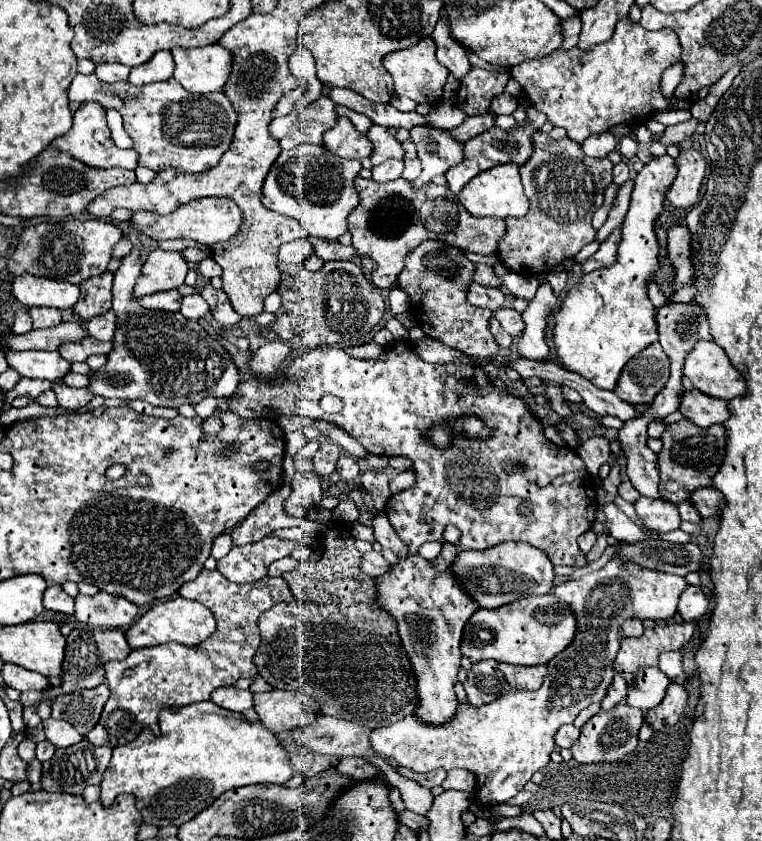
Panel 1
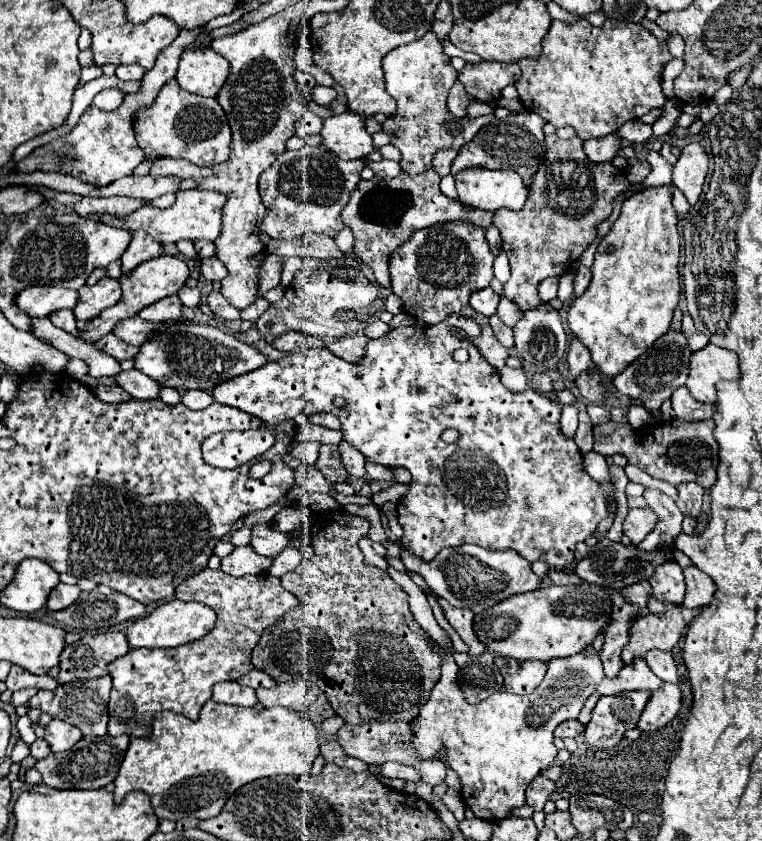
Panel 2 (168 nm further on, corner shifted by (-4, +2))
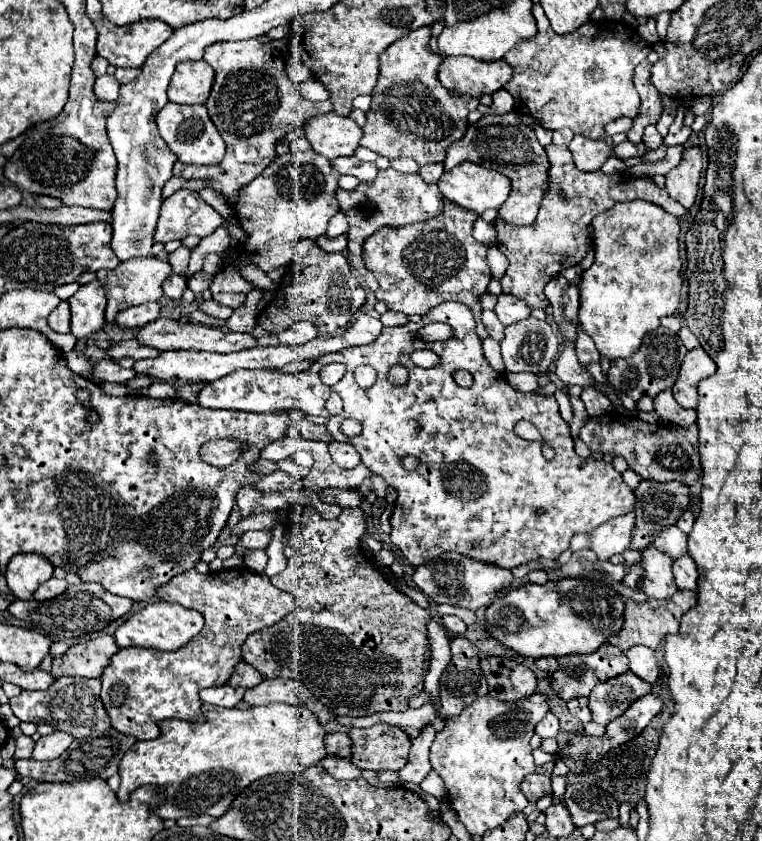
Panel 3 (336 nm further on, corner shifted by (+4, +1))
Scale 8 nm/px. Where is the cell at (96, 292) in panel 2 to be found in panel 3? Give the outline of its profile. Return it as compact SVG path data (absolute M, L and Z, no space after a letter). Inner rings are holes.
M98 280L80 286L78 292L68 300L72 310L72 334L78 340L88 338L94 332L100 332L106 324L106 294Z

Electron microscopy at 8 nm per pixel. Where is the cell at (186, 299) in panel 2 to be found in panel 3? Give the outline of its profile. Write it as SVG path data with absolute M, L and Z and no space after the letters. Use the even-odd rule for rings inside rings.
M170 274L170 276L166 278L166 282L164 282L162 288L164 288L164 294L166 294L166 296L178 300L178 298L182 298L182 292L184 292L184 288L186 288L186 280L184 280L180 274Z

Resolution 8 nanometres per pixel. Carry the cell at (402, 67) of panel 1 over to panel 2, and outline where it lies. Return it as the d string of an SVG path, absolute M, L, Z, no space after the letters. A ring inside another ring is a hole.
M430 31L424 37L392 49L384 57L384 77L386 91L396 99L398 113L388 117L384 131L394 131L396 147L402 153L402 169L408 175L424 173L432 167L432 155L442 149L442 143L456 143L456 149L472 141L482 125L490 123L494 115L484 115L482 119L454 119L446 109L448 89L456 81L458 73L450 65L450 57L444 53L442 43Z

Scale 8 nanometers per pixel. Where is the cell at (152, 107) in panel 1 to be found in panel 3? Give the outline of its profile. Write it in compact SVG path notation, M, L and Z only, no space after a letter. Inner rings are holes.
M168 102L160 114L156 116L156 124L160 130L160 136L168 144L168 148L178 156L184 164L218 164L224 158L224 140L216 126L212 124L206 106L202 104L172 104Z

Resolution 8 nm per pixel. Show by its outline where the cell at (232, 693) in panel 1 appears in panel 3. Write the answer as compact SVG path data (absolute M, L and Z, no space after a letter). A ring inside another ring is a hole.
M228 684L200 690L202 702L214 704L214 706L224 706L224 708L234 708L242 700L242 696L244 696L244 688L234 688Z

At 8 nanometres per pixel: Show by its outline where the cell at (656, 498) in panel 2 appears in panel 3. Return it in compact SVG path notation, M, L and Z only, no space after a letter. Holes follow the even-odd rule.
M626 562L626 568L628 568L628 576L624 578L624 582L626 582L632 590L638 590L638 588L636 588L636 582L638 582L638 578L640 578L640 574L642 574L642 564L628 564L628 562Z

